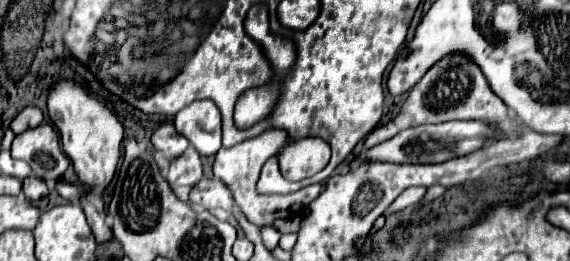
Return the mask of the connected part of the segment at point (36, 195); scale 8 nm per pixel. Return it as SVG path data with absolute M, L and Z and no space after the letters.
M28 177L26 181L24 181L24 195L30 199L30 201L40 201L42 197L46 197L48 195L48 185L42 181L42 179L38 179L38 177Z

